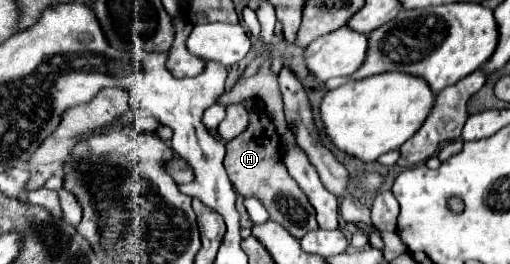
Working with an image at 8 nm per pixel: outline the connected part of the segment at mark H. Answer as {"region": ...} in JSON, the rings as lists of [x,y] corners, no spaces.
{"region":[[[254,98],[246,100],[246,108],[250,114],[248,130],[242,132],[230,144],[226,144],[224,168],[230,176],[230,182],[242,198],[256,196],[268,210],[270,220],[282,224],[292,236],[302,238],[308,230],[318,228],[314,206],[310,204],[306,194],[300,190],[300,186],[292,180],[292,176],[288,174],[280,158],[280,136],[276,132],[276,126],[272,124],[272,118],[266,114],[266,108],[254,102]]]}

